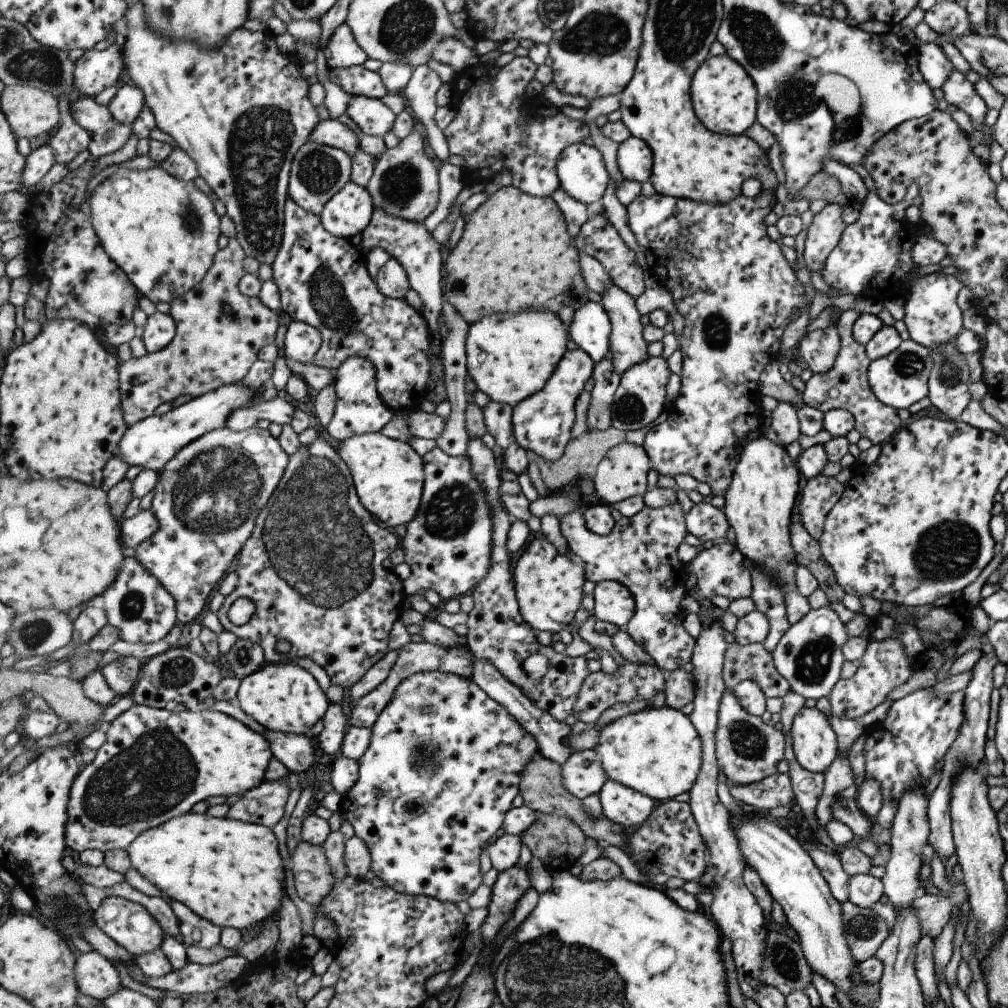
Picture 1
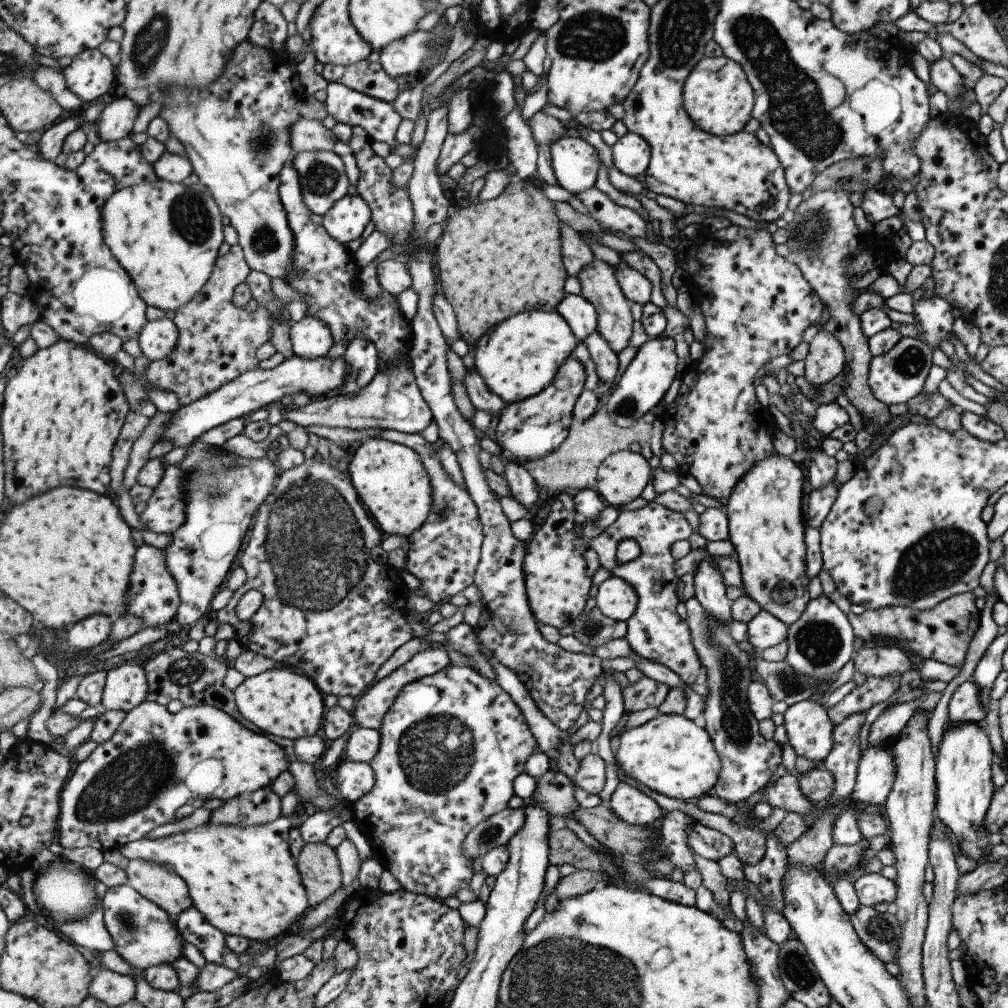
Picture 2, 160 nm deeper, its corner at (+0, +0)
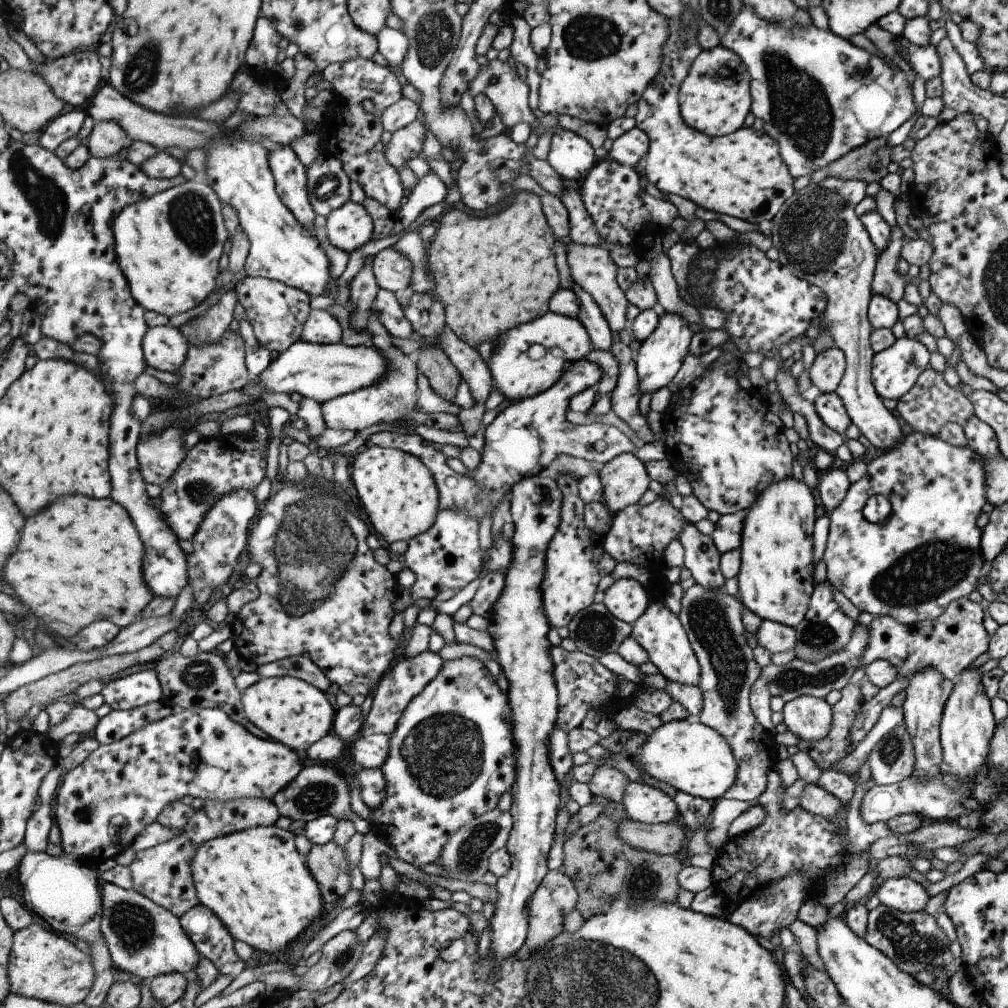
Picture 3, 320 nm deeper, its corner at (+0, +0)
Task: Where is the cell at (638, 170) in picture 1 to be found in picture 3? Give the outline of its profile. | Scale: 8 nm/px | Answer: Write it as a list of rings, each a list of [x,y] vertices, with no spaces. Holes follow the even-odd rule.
[[[635,127],[612,142],[609,155],[624,165],[637,168],[639,160],[643,160],[649,149],[649,135],[641,128]]]

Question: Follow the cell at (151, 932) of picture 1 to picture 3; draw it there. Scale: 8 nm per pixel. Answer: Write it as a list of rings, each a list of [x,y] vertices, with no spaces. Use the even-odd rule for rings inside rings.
[[[103,882],[102,893],[102,933],[116,969],[139,976],[143,982],[171,973],[196,972],[203,956],[187,934],[182,919],[134,888],[127,890]]]

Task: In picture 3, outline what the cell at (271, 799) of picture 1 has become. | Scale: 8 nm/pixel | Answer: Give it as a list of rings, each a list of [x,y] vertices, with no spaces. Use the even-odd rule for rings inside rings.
[[[247,797],[227,802],[205,800],[202,807],[195,810],[193,816],[182,827],[179,835],[160,845],[136,853],[136,857],[129,865],[132,870],[134,889],[181,919],[186,912],[200,903],[192,869],[196,850],[207,841],[220,836],[277,824],[281,816],[274,799]]]

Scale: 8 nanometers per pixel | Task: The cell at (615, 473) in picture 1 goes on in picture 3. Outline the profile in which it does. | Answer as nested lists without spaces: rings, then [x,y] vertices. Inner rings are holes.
[[[623,453],[601,466],[604,484],[603,504],[613,514],[637,504],[649,490],[651,476],[635,453]]]

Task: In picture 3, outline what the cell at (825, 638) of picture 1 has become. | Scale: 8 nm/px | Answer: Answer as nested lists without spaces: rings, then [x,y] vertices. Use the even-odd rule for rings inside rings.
[[[827,580],[814,583],[803,620],[794,628],[796,645],[793,652],[797,651],[799,653],[797,659],[801,659],[806,663],[816,663],[832,652],[842,649],[847,644],[855,622],[841,612],[841,609],[832,598],[832,586]]]

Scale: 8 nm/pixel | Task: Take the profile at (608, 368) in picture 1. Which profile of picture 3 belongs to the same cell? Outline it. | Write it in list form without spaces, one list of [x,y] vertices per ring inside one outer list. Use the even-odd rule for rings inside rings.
[[[573,278],[571,280],[573,283],[571,289],[575,291],[577,298],[580,300],[578,317],[590,331],[595,350],[603,349],[612,352],[615,334],[605,313],[589,292],[580,284],[575,283]]]

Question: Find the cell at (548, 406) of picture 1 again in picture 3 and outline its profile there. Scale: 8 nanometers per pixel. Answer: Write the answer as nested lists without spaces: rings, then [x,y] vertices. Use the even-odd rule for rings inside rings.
[[[581,359],[566,368],[564,375],[547,392],[511,403],[502,412],[499,412],[493,422],[485,429],[485,446],[481,453],[483,455],[482,465],[474,469],[467,468],[468,473],[466,474],[458,474],[451,470],[446,464],[445,454],[440,450],[441,445],[424,440],[419,434],[380,431],[369,436],[365,440],[365,445],[367,447],[396,448],[416,456],[435,476],[435,482],[437,482],[437,488],[439,488],[439,498],[441,498],[439,500],[441,509],[463,511],[464,508],[467,508],[475,519],[483,520],[487,514],[491,515],[497,510],[497,502],[505,500],[507,494],[513,490],[518,482],[527,477],[543,474],[544,470],[548,469],[551,463],[562,454],[604,464],[620,454],[636,452],[636,444],[619,427],[607,424],[575,425],[568,418],[570,400],[587,388],[595,387],[595,384],[601,382],[601,378],[603,378],[603,368],[599,364],[595,364],[591,360]]]

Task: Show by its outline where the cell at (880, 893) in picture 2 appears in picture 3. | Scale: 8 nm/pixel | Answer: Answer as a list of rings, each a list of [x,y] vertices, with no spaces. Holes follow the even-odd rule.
[[[908,877],[887,879],[871,894],[878,898],[881,905],[906,913],[921,911],[930,897],[921,884]]]

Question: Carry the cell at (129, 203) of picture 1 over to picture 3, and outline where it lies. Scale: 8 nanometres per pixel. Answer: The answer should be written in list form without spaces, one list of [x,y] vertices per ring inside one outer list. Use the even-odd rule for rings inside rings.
[[[197,178],[132,204],[115,219],[119,264],[129,279],[132,294],[146,310],[173,318],[199,306],[217,288],[219,260],[232,235],[227,231],[221,210],[217,191],[203,178]]]

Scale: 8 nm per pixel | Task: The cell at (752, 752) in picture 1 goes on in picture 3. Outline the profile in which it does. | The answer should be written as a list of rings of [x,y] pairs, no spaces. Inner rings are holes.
[[[693,583],[682,590],[678,621],[689,636],[690,646],[697,656],[700,669],[699,690],[702,692],[702,707],[698,722],[718,731],[730,743],[738,766],[734,784],[722,794],[723,798],[755,800],[766,787],[769,770],[778,762],[774,734],[764,729],[750,709],[748,694],[753,682],[759,677],[760,667],[752,657],[752,644],[745,638],[741,622],[744,609],[742,602],[727,594],[724,587],[705,588]]]

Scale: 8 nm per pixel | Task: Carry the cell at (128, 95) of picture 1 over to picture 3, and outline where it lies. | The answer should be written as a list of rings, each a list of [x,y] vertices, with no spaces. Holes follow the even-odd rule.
[[[101,121],[95,123],[86,143],[93,157],[107,158],[128,147],[131,138],[119,123]]]

